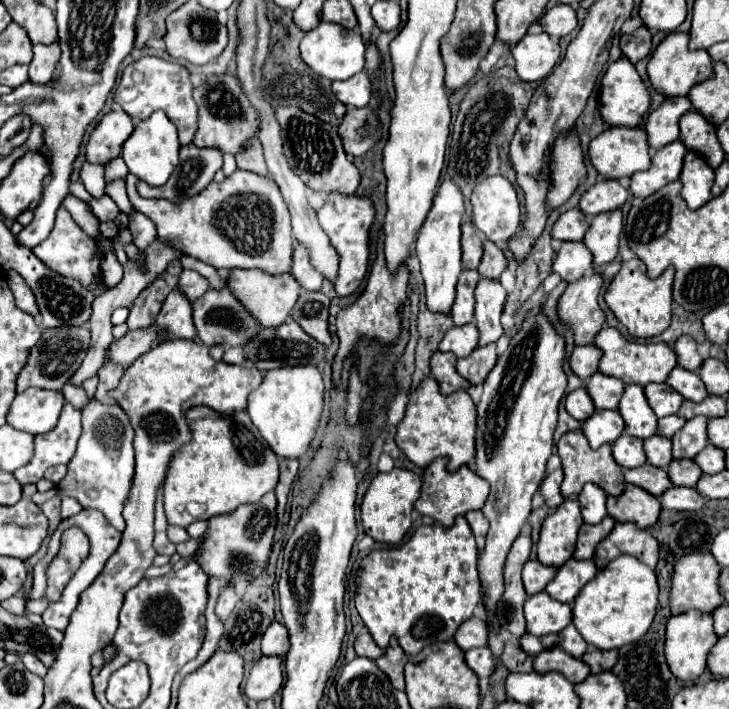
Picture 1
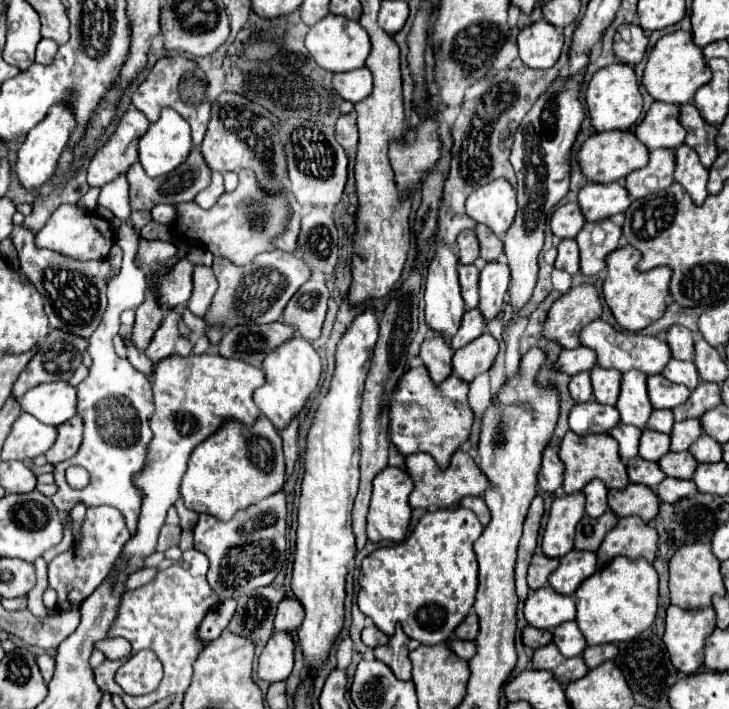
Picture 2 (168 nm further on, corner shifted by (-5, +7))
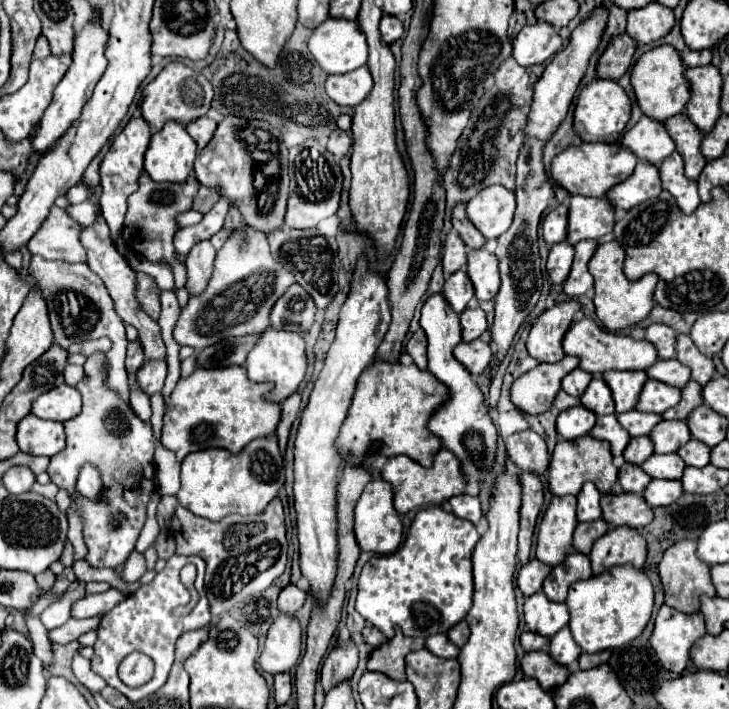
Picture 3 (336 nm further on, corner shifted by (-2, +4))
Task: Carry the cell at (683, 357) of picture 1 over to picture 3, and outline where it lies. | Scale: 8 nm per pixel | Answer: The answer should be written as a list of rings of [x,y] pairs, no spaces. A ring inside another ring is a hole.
[[[652,324],[646,328],[646,338],[656,346],[658,350],[658,358],[668,360],[668,358],[676,358],[674,356],[674,340],[676,340],[676,330],[666,326],[666,324]]]

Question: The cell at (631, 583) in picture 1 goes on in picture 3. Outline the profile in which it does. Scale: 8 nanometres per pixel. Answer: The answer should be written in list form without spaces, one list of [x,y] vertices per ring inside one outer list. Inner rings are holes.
[[[632,564],[614,566],[598,576],[588,580],[578,580],[570,586],[568,592],[568,610],[570,610],[570,630],[576,644],[588,652],[602,652],[612,648],[628,646],[634,638],[642,634],[654,604],[654,590],[648,576],[634,568]]]

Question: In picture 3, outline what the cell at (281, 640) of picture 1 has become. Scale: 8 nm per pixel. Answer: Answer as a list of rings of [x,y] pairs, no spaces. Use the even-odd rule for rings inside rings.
[[[288,584],[278,596],[278,610],[286,616],[294,616],[304,606],[304,600],[306,600],[306,592],[296,588],[294,584]]]

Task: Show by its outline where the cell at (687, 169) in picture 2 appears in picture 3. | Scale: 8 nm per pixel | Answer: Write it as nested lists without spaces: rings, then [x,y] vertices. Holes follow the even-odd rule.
[[[678,152],[670,154],[660,164],[660,178],[662,178],[662,188],[668,190],[678,200],[678,206],[684,214],[690,214],[698,208],[698,204],[700,204],[698,182],[686,178],[684,160]]]

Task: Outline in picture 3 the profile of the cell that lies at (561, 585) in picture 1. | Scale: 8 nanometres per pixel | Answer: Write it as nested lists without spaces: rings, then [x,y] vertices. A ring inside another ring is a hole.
[[[572,552],[562,564],[554,566],[550,576],[544,580],[544,594],[554,602],[564,602],[568,588],[576,580],[588,580],[592,578],[590,570],[590,558],[580,552]]]

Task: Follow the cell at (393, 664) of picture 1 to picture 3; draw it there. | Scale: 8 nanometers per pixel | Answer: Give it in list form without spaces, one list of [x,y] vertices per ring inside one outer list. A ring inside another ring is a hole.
[[[400,628],[396,636],[376,648],[368,658],[368,670],[382,672],[392,680],[406,680],[404,674],[404,658],[412,650],[412,638],[406,638]]]

